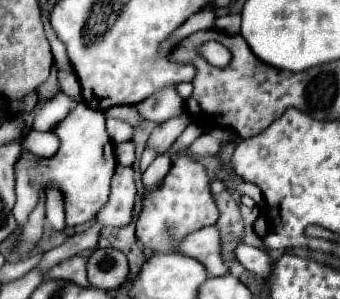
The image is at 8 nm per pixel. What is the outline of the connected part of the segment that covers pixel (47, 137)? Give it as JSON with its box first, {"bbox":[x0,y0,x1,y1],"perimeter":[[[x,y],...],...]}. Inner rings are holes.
{"bbox":[22,130,60,154],"perimeter":[[[30,130],[22,144],[34,146],[34,150],[44,150],[44,154],[56,154],[56,150],[60,146],[58,136],[54,132],[38,132],[38,130]]]}

